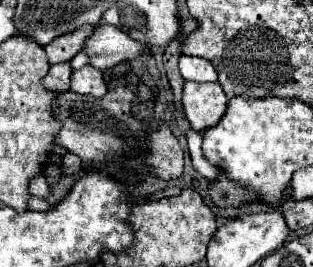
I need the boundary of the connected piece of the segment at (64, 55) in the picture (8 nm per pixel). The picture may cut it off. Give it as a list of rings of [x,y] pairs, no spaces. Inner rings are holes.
[[[82,28],[82,30],[76,30],[76,32],[72,32],[72,34],[58,36],[58,38],[52,40],[50,44],[46,44],[44,50],[46,50],[46,54],[48,54],[50,66],[52,66],[52,64],[62,64],[62,62],[68,62],[70,58],[74,58],[74,56],[80,52],[84,40],[86,40],[90,34],[92,34],[90,28]]]

